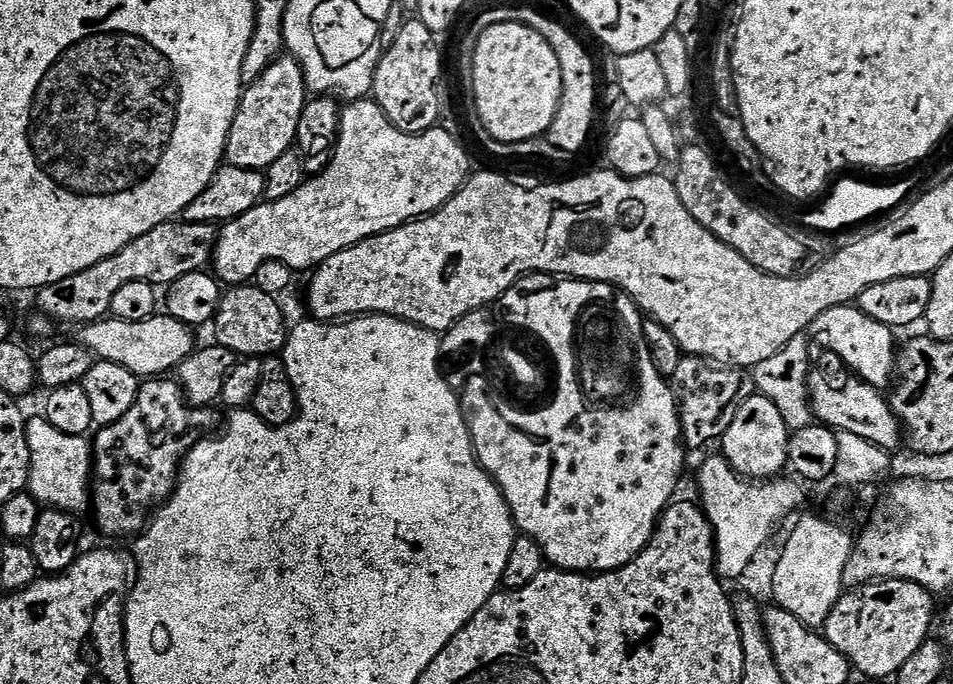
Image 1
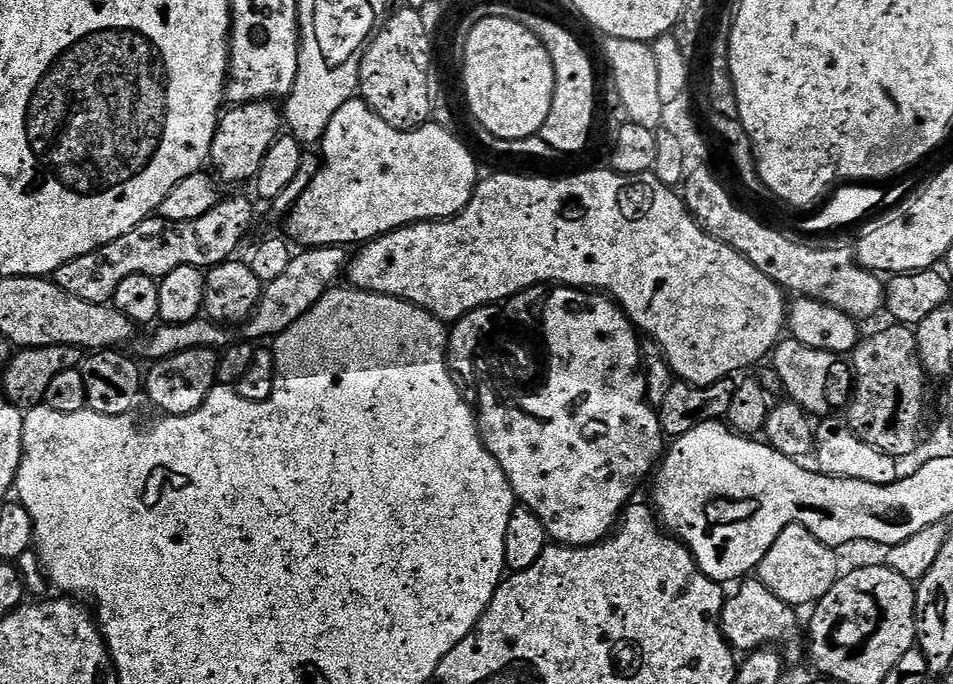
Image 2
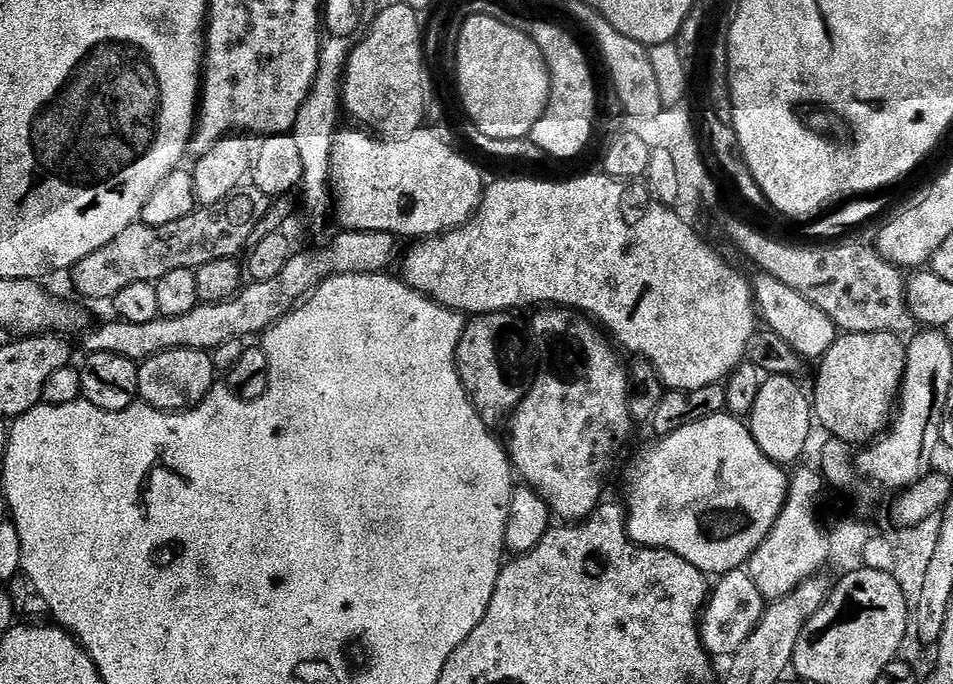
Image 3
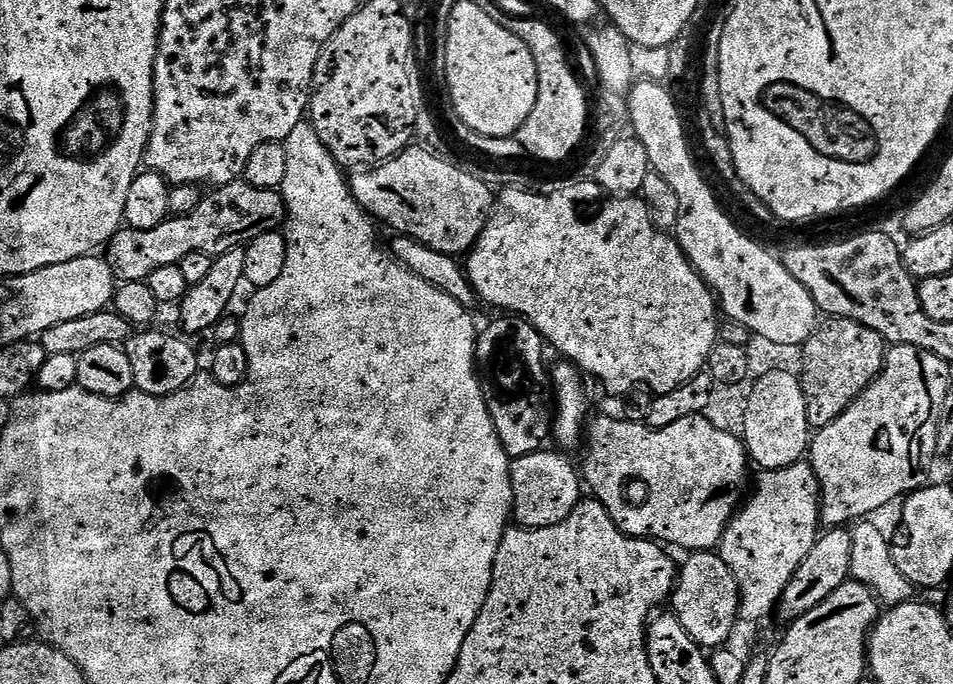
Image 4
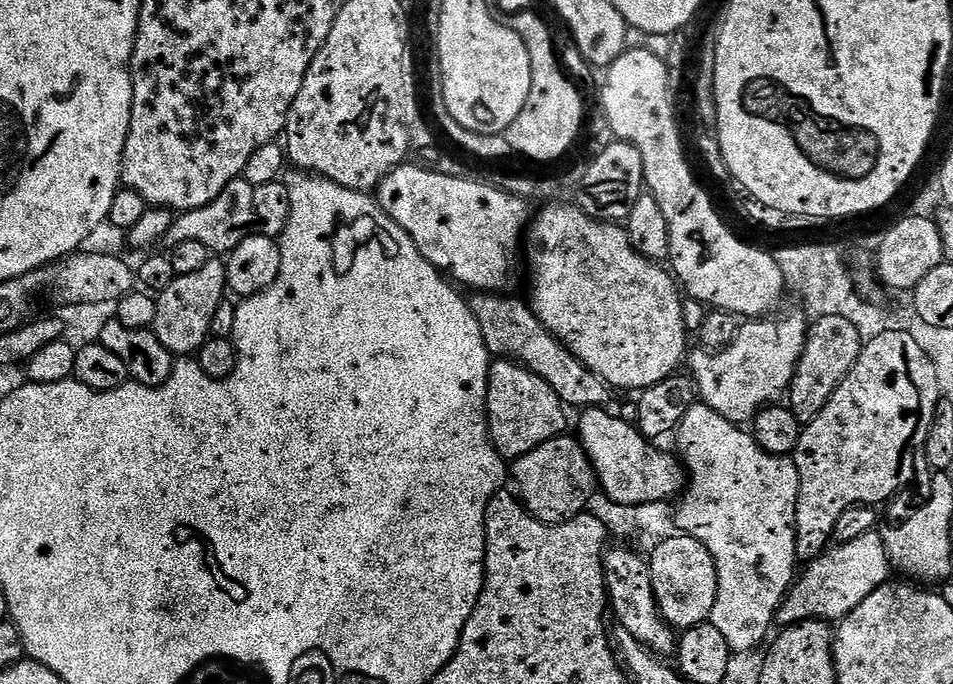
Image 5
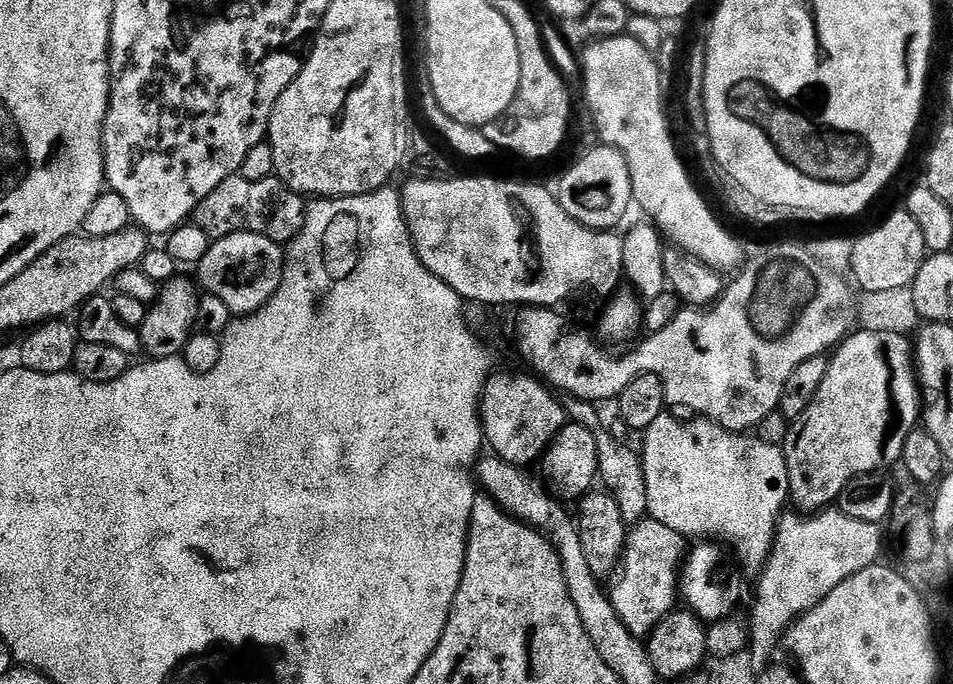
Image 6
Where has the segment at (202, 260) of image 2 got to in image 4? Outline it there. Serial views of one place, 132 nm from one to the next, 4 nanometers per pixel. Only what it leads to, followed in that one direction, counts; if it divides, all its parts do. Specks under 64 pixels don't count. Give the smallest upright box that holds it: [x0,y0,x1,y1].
[106,182,285,282]

